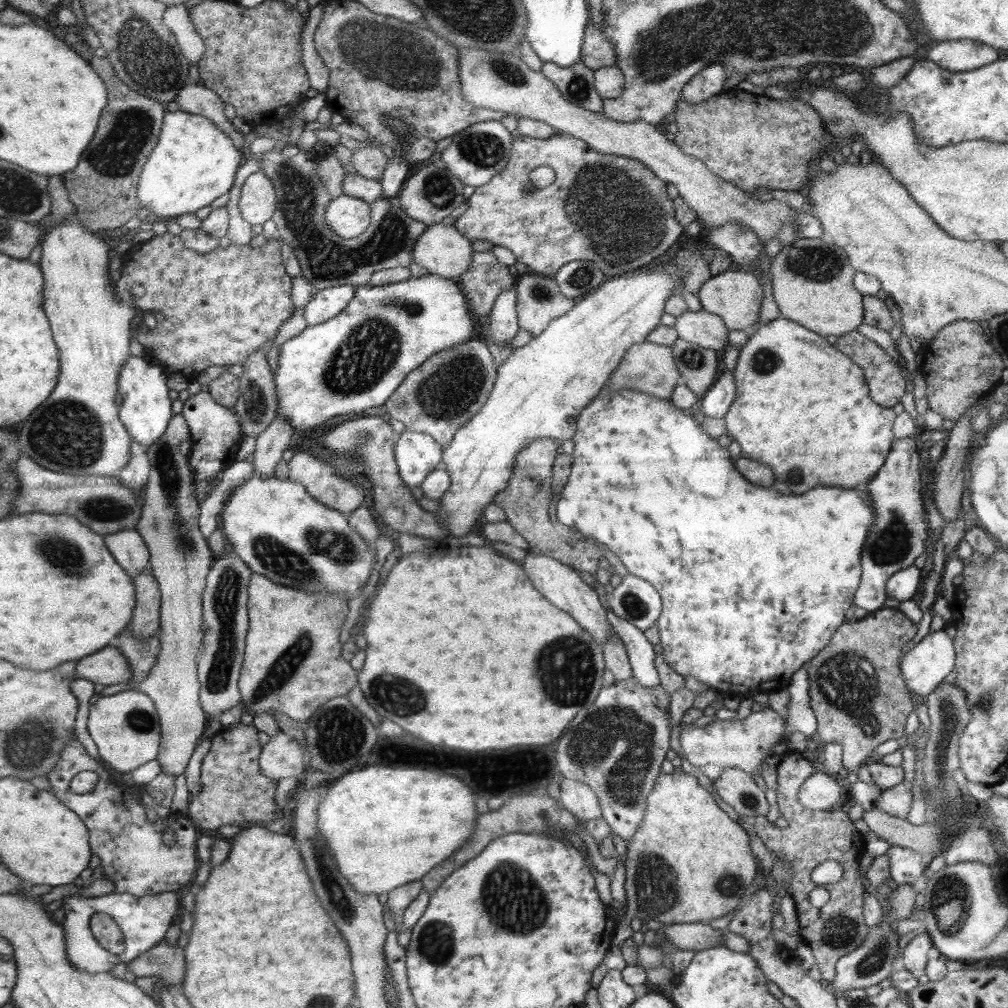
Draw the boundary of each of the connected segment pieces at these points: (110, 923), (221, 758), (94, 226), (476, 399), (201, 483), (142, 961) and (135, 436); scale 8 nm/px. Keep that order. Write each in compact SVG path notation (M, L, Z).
M96 912L89 922L92 936L100 945L112 954L121 954L125 949L125 938L118 924L112 920L111 916L104 912Z
M236 723L229 728L222 728L217 734L211 735L211 747L201 765L202 791L191 796L188 806L190 820L206 830L219 832L222 825L239 826L250 822L251 825L266 827L281 812L276 799L277 780L266 777L259 768L259 756L262 747L258 742L258 729L253 724Z
M94 56L90 58L90 66L106 84L108 104L100 116L96 136L84 150L80 164L76 170L62 174L61 178L64 178L70 202L76 207L78 220L86 230L98 233L123 228L130 218L139 218L148 223L152 212L138 200L138 183L144 163L157 145L167 113L165 104L124 86L107 58L102 60L102 57Z
M470 339L458 346L452 346L451 349L444 349L432 355L418 368L409 372L400 386L390 395L384 406L386 406L386 412L392 419L400 420L405 424L405 428L410 431L432 436L444 451L450 446L456 430L460 426L464 426L484 407L494 386L496 374L497 366L494 365L494 358L490 355L484 340Z
M209 391L190 395L183 403L181 416L185 418L191 432L192 449L188 457L190 470L194 474L197 501L200 503L210 496L216 476L236 462L244 434L234 410L216 403Z
M166 939L156 943L152 949L142 953L138 958L127 964L127 970L141 976L160 976L161 982L184 986L184 950L179 945L170 945Z
M128 356L120 370L118 378L118 390L122 396L122 406L119 407L120 421L131 436L131 440L138 442L142 448L152 446L161 436L164 436L168 422L172 418L172 400L168 397L169 388L166 384L168 374L160 365L151 365L147 356Z

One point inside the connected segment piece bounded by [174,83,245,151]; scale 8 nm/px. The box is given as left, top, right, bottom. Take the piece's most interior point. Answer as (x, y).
(193, 98)

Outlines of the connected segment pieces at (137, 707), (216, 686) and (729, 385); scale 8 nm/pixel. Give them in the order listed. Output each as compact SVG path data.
M125 690L100 697L90 707L87 728L100 757L116 771L130 772L158 757L161 726L154 702L147 694Z
M234 550L216 557L208 572L203 602L203 645L197 661L200 705L208 722L241 702L238 681L244 664L245 638L249 628L248 584L252 570Z
M721 370L717 380L704 393L702 412L706 417L724 418L730 409L734 396L736 396L734 372L732 370Z

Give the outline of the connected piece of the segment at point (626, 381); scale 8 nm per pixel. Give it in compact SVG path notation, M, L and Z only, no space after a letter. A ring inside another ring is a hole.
M645 341L628 348L620 364L610 375L606 385L612 392L638 390L638 392L644 392L644 394L652 394L652 396L656 396L655 398L669 400L674 387L681 381L676 362L674 362L672 356L672 350L666 346Z

